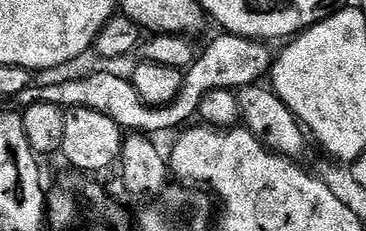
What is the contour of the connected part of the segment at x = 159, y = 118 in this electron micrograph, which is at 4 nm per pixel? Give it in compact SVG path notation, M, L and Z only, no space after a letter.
M220 33L208 47L193 60L183 72L182 85L167 105L148 104L140 98L136 88L125 76L124 78L108 71L96 71L82 77L66 79L56 83L32 83L29 88L32 95L40 95L41 103L56 104L62 108L80 107L94 109L110 117L124 131L155 135L172 127L179 128L182 122L197 114L198 104L206 92L218 90L234 91L254 81L256 73L267 72L269 60L262 59L259 44L240 35Z

